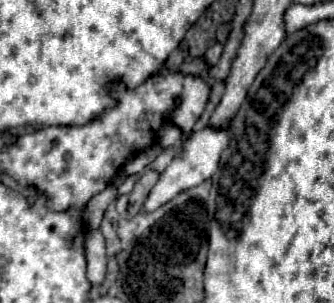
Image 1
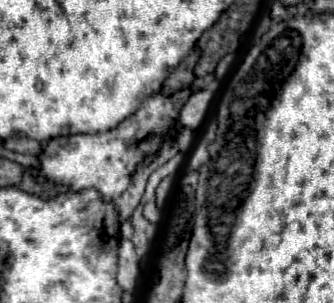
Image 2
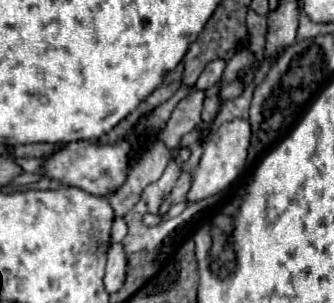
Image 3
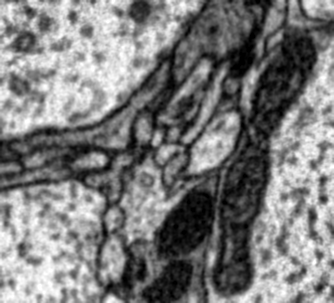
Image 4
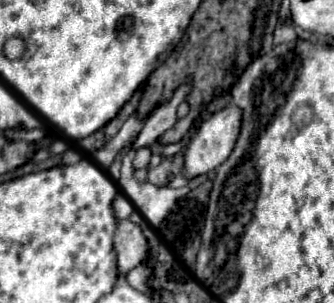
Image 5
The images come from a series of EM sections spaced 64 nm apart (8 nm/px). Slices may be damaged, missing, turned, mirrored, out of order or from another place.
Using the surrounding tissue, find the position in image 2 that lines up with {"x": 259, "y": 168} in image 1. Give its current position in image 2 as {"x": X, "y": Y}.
{"x": 248, "y": 165}

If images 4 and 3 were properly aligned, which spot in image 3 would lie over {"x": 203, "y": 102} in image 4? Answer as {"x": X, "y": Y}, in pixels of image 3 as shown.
{"x": 211, "y": 107}

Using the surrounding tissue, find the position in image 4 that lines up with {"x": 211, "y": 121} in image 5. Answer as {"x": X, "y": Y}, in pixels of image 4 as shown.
{"x": 218, "y": 120}

